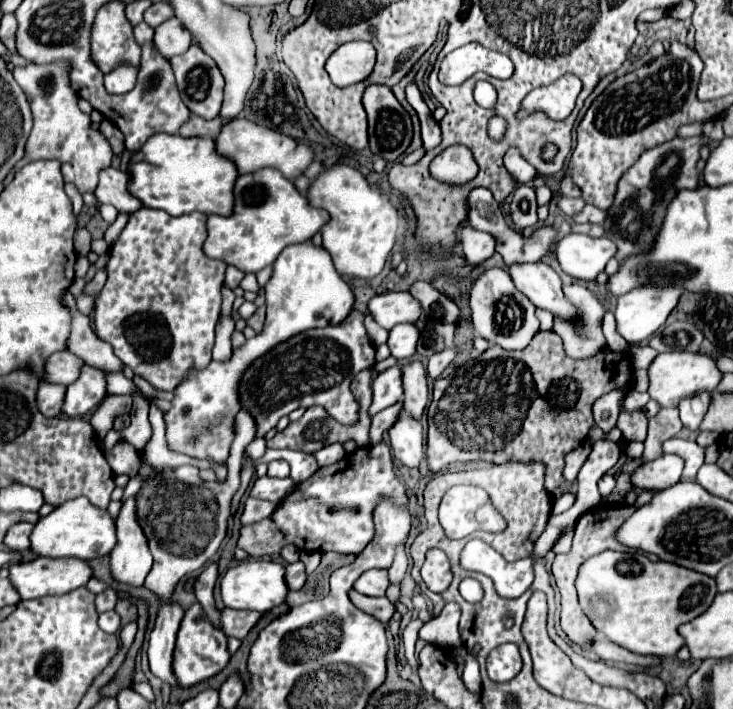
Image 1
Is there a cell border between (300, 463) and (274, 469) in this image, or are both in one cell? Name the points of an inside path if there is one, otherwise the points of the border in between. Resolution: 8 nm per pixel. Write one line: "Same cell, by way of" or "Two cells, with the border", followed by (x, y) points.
Two cells, with the border (267, 465), (270, 462), (273, 462), (274, 460), (285, 460), (290, 465), (291, 468), (289, 477)

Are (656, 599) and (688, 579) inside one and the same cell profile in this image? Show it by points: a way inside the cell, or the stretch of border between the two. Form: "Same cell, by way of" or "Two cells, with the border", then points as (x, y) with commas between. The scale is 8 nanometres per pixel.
Same cell, by way of (672, 595)

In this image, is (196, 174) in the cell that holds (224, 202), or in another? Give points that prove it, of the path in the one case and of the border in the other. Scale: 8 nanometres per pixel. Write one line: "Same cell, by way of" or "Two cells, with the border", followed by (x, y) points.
Same cell, by way of (220, 199), (212, 186)

